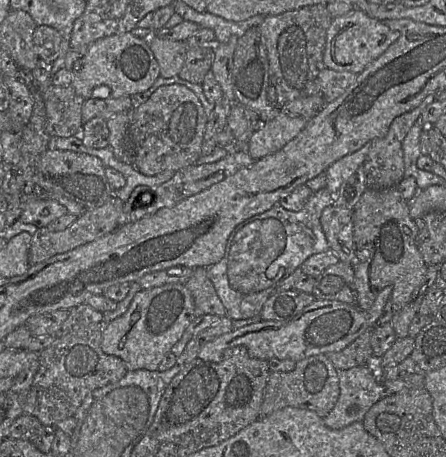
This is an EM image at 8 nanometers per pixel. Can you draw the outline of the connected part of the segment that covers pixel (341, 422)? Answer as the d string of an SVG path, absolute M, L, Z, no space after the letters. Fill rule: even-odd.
M363 365L347 370L337 369L339 397L333 409L323 418L326 427L342 429L362 422L366 412L379 400L392 394L378 379L376 365Z

